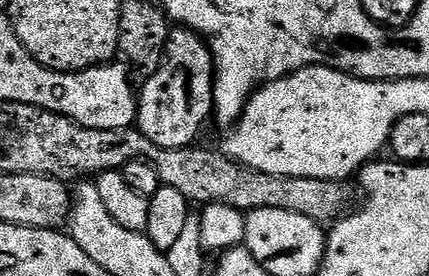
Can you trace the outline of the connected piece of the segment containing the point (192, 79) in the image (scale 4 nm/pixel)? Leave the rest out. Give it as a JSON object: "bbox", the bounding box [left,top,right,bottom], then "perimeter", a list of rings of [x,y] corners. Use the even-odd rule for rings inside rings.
{"bbox":[136,27,214,149],"perimeter":[[[176,27],[165,45],[164,59],[138,93],[136,125],[150,143],[163,149],[186,149],[214,113],[212,53],[192,29]]]}

